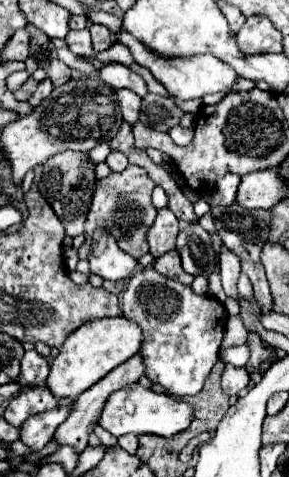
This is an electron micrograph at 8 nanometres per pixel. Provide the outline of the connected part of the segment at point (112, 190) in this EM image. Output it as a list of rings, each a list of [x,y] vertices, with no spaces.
[[[128,165],[122,173],[110,173],[108,177],[96,181],[92,205],[84,227],[86,241],[78,249],[78,259],[88,259],[92,231],[100,225],[100,221],[116,221],[116,241],[128,255],[132,255],[134,259],[146,255],[146,233],[156,219],[156,209],[150,201],[152,189],[154,189],[154,181],[146,173],[142,173],[142,167],[136,165]]]

